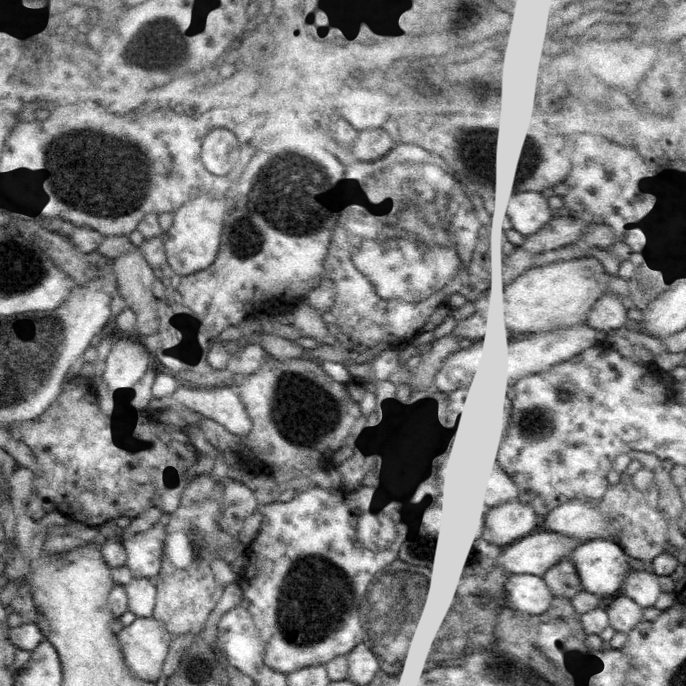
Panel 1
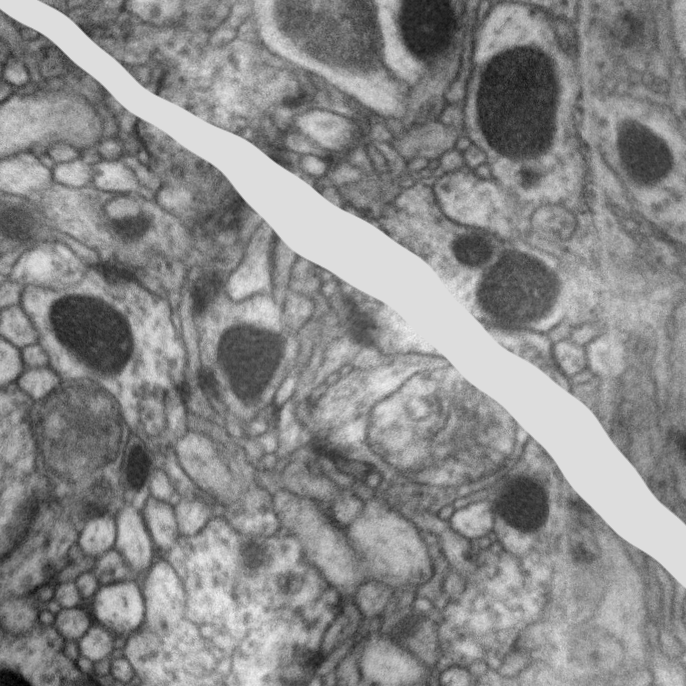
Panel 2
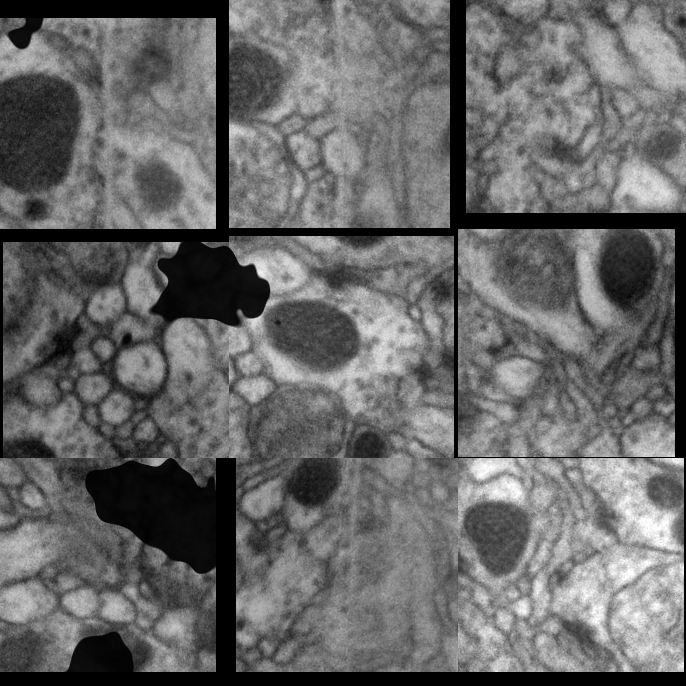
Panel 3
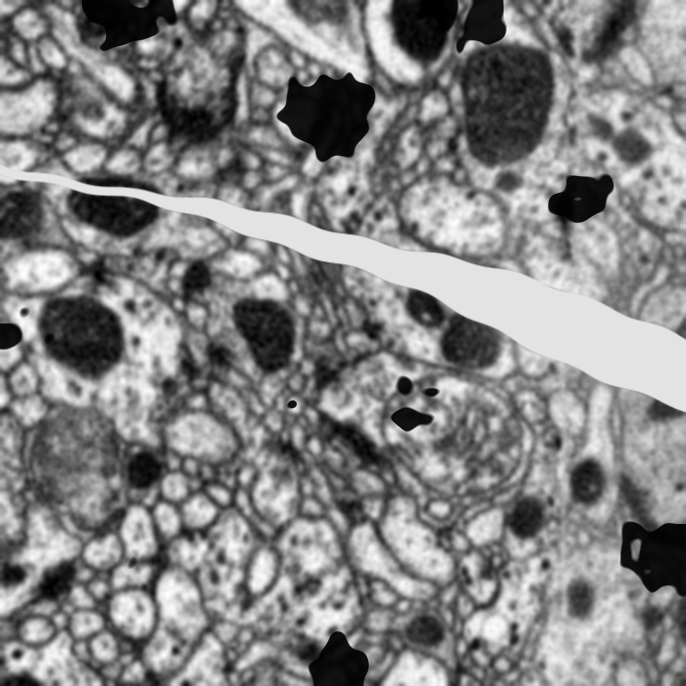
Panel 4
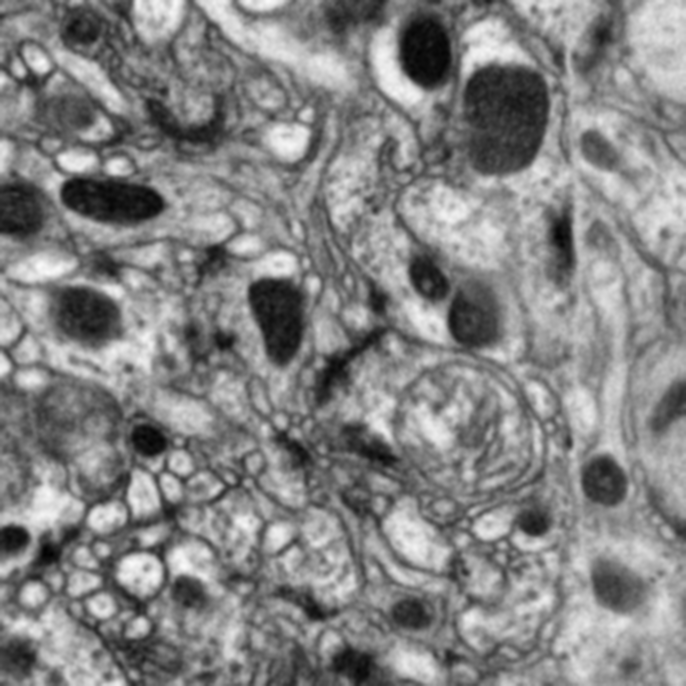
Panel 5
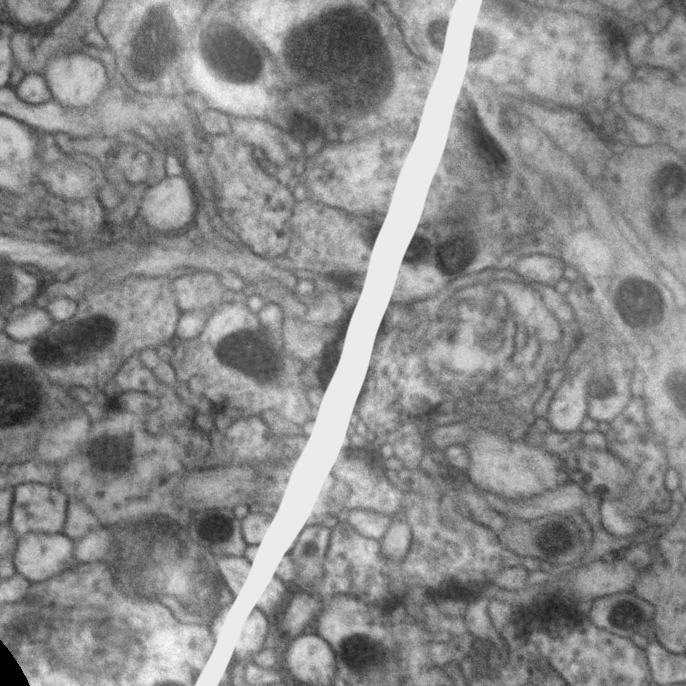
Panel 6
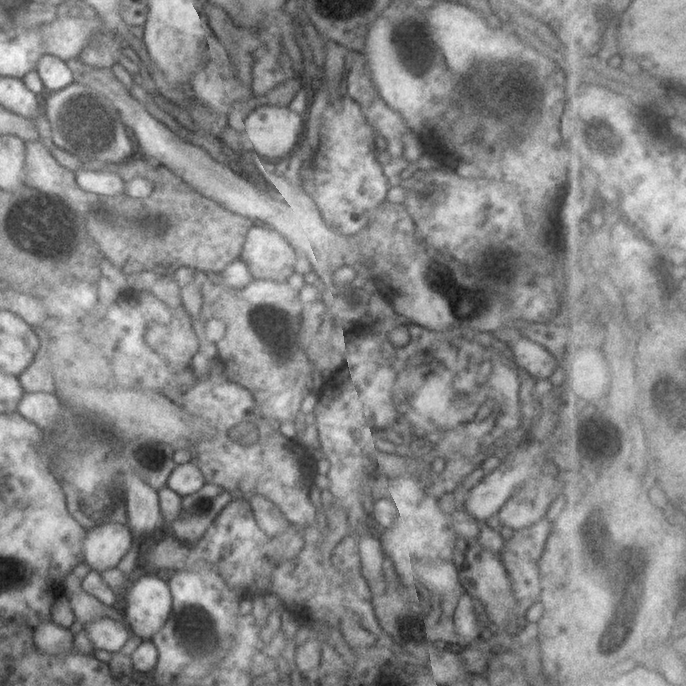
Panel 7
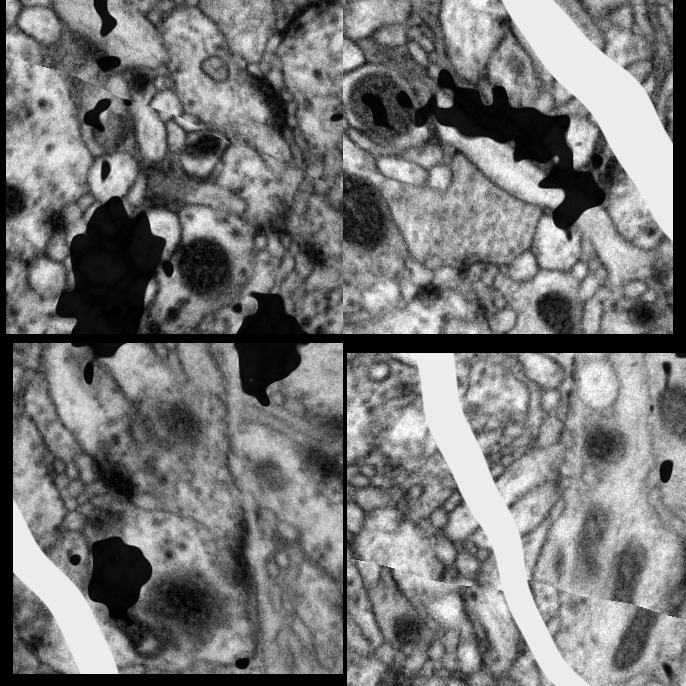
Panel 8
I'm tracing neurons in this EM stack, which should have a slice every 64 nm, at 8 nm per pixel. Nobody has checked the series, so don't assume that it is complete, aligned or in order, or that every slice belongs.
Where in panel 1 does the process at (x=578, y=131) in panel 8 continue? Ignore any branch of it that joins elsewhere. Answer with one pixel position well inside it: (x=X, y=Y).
(x=129, y=359)

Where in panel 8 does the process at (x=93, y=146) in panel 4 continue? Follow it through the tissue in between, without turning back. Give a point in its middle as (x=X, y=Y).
(x=397, y=169)

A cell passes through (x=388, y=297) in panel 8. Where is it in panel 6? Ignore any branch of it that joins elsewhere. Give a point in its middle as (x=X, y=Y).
(x=60, y=443)

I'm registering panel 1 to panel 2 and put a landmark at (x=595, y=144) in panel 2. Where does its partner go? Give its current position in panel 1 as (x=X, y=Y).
(x=145, y=92)

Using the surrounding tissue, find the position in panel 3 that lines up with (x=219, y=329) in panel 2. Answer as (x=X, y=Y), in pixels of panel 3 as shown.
(x=462, y=508)

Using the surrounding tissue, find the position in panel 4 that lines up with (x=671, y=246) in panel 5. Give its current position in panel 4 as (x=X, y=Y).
(x=668, y=211)

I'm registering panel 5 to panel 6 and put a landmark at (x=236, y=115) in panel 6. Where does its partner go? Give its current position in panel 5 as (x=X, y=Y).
(x=395, y=108)

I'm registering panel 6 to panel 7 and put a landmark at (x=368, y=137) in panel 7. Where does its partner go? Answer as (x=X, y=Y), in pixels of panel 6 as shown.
(x=248, y=158)

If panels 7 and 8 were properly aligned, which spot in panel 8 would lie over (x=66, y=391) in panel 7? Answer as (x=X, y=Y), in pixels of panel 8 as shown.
(x=62, y=5)

